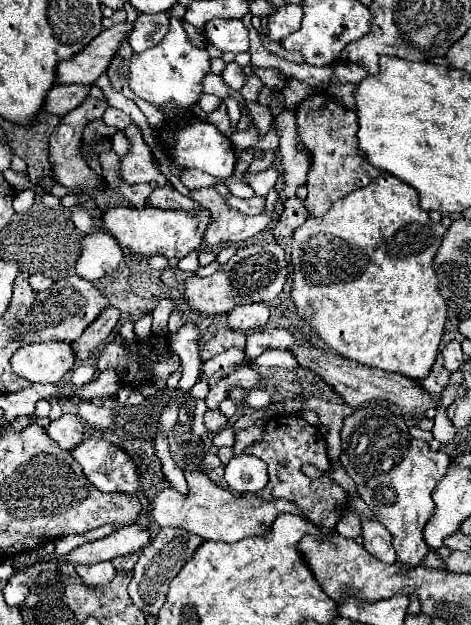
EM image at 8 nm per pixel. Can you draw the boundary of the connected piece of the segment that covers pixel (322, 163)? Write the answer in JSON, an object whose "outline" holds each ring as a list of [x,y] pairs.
{"outline":[[[313,93],[307,99],[301,101],[297,107],[297,133],[299,139],[307,145],[307,149],[313,155],[313,167],[307,175],[307,189],[309,195],[305,199],[305,207],[309,211],[309,217],[319,217],[329,207],[345,197],[347,193],[361,189],[371,183],[377,175],[383,171],[371,167],[357,149],[357,113],[353,109],[347,109],[343,103],[327,97],[325,93]]]}

